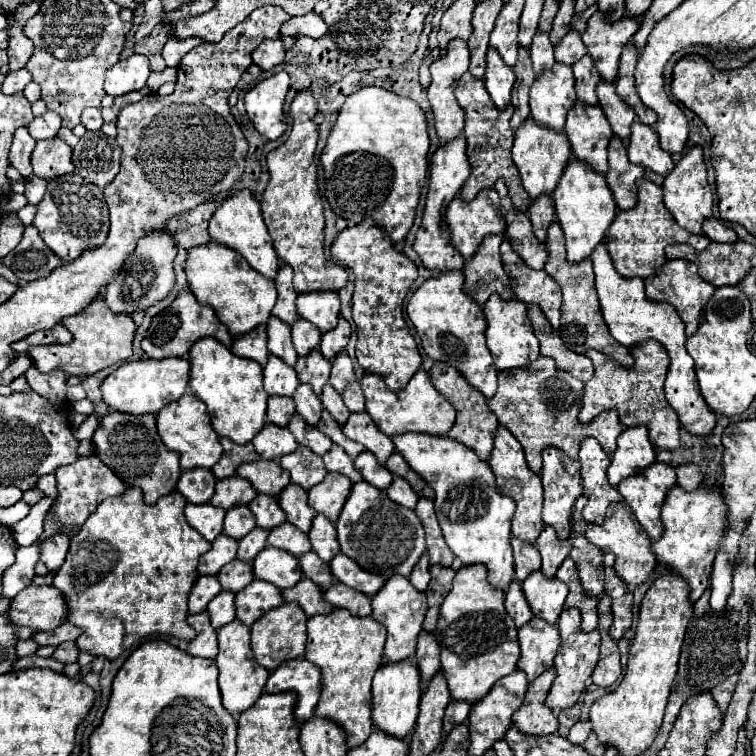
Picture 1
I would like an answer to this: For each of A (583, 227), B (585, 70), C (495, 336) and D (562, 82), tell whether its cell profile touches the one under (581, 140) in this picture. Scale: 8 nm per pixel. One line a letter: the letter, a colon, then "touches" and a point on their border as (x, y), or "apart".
A: touches (588, 165)
B: touches (587, 103)
C: apart
D: touches (567, 113)

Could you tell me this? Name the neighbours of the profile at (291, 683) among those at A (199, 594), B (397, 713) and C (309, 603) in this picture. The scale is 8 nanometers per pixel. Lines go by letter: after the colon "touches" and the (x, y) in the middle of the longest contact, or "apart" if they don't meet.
A: apart
B: apart
C: apart

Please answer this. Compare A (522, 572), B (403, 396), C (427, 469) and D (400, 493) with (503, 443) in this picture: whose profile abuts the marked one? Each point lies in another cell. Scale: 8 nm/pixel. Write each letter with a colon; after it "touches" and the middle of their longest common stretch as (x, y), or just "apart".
A: touches (523, 541)
B: apart
C: touches (504, 495)
D: apart

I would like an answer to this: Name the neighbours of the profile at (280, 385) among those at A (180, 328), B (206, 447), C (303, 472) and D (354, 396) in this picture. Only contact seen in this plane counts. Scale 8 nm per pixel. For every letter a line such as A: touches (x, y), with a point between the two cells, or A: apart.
A: apart
B: apart
C: apart
D: apart

